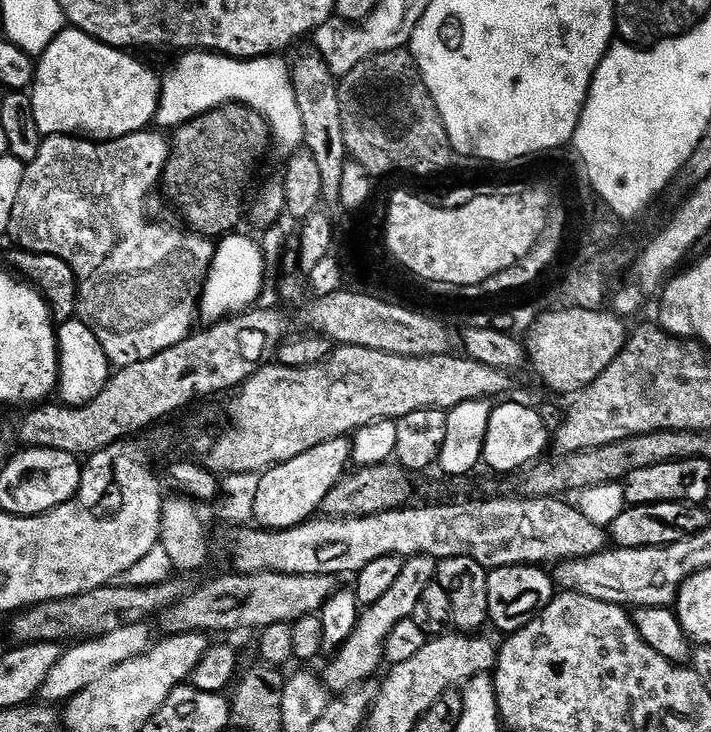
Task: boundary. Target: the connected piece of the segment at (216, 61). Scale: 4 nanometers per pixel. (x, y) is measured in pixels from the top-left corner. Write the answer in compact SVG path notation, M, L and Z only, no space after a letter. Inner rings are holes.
M204 49L185 51L178 65L161 83L159 110L155 125L162 130L175 130L204 113L213 112L222 105L244 104L258 110L268 118L278 148L292 154L305 143L303 122L296 108L291 65L285 57L259 56L256 59L240 60L224 53Z

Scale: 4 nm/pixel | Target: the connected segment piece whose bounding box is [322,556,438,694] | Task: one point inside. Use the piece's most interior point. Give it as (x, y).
(360, 656)

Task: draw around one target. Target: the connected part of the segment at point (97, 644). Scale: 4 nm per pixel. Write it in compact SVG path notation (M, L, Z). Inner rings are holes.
M147 623L122 626L118 630L107 632L105 636L94 636L75 643L72 647L69 647L72 648L69 652L67 649L61 655L54 670L50 670L50 678L46 678L39 699L52 706L63 705L82 690L86 690L86 686L98 682L98 678L102 678L104 674L114 670L122 662L126 662L135 656L141 656L143 652L148 651L154 640L154 637L148 633L148 627Z

